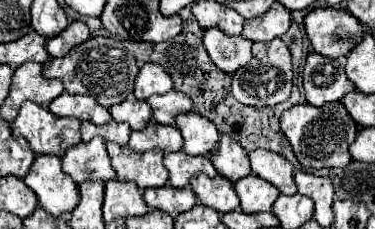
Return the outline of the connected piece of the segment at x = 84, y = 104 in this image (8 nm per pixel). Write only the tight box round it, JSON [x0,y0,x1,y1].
[48,91,112,125]

